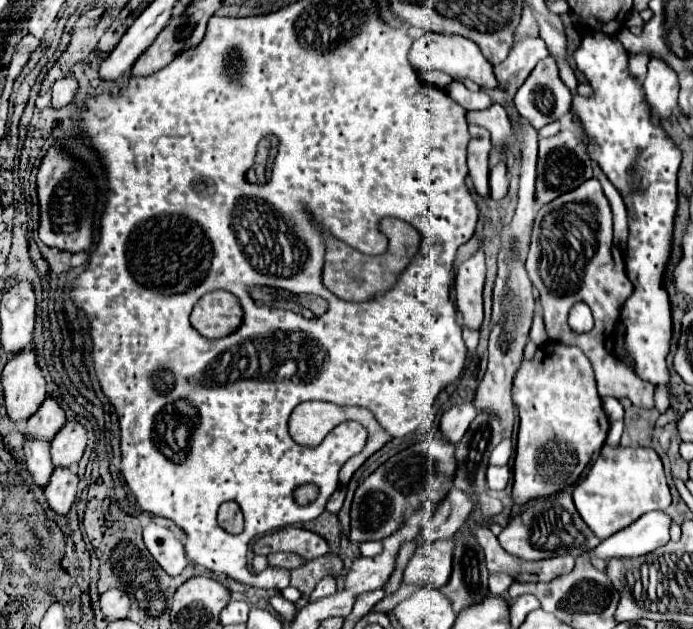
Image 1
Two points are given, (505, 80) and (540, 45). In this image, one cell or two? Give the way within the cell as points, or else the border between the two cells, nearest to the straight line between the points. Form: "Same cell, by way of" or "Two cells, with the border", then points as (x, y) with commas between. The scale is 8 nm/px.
Same cell, by way of (512, 63)

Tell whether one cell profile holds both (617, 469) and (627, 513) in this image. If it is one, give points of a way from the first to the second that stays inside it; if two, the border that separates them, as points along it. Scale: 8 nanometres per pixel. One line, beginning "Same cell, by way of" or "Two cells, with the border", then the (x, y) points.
Same cell, by way of (621, 491)

